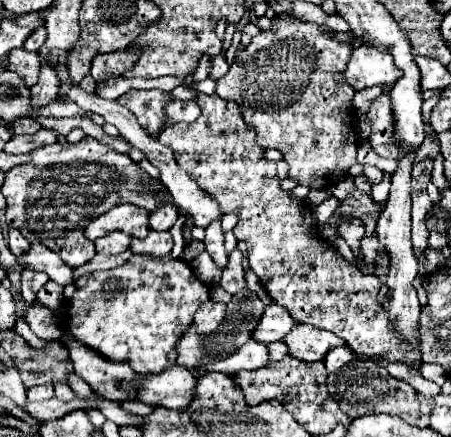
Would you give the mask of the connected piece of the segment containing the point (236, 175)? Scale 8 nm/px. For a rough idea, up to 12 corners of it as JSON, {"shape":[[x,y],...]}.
{"shape":[[239,104],[159,142],[225,214],[275,304],[419,370],[381,280],[317,234]]}

